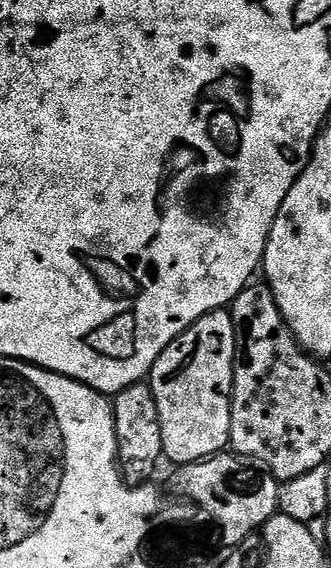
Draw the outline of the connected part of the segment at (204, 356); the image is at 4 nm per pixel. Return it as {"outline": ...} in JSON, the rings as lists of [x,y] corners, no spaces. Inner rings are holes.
{"outline":[[[218,310],[203,314],[159,358],[149,371],[147,382],[155,394],[155,406],[159,406],[159,422],[163,434],[163,456],[173,466],[198,464],[208,456],[224,453],[230,447],[231,406],[233,405],[233,363],[237,353],[237,327],[232,311]]]}

